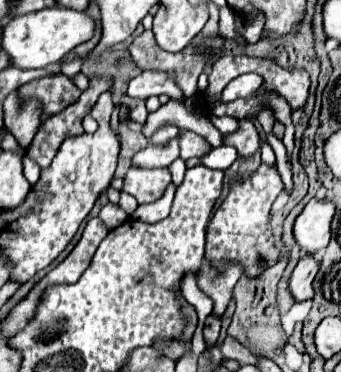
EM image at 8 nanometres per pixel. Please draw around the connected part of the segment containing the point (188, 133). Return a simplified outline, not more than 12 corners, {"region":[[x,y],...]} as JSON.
{"region":[[180,130],[180,158],[200,158],[210,146],[192,130]]}

